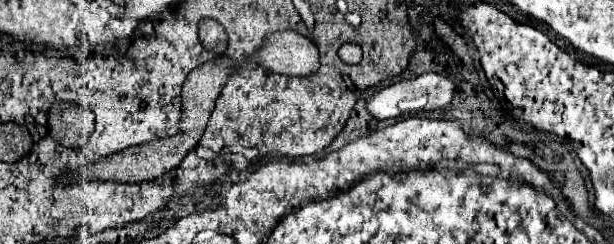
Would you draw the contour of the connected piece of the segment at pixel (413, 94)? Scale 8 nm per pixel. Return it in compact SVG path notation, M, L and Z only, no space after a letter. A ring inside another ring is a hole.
M421 74L411 80L395 82L379 92L375 92L369 102L367 110L375 120L387 120L387 118L398 118L405 115L415 115L418 110L439 110L447 108L455 96L455 84L441 74Z

